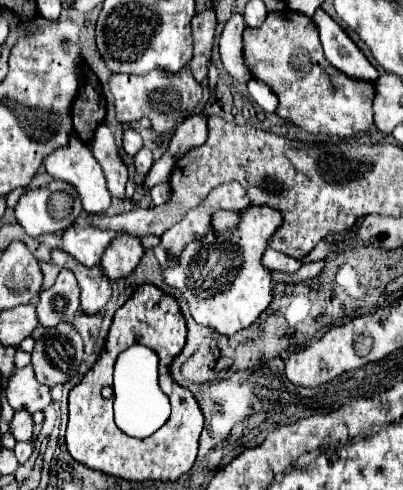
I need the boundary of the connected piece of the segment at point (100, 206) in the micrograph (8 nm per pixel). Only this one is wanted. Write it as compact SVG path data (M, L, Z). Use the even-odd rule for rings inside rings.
M70 135L68 139L68 145L64 147L58 147L56 151L52 151L46 159L44 159L44 167L48 171L48 175L52 175L54 179L60 179L60 181L68 181L76 187L80 199L82 199L82 205L84 205L84 211L86 213L104 213L110 205L110 193L106 189L106 181L104 181L104 173L102 173L102 167L100 163L96 161L96 157L92 155L90 147L86 143L82 143L76 135Z

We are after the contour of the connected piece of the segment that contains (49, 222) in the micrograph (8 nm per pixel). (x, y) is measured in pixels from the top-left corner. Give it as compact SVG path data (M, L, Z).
M38 187L32 191L26 191L22 199L16 205L16 219L24 227L24 231L30 237L40 237L46 233L60 233L64 231L64 221L56 223L48 215L48 197L50 189L48 187Z

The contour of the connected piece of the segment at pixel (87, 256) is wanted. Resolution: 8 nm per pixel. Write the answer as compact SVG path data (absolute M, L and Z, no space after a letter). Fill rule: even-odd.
M72 225L62 235L62 249L86 267L96 267L102 261L114 235L110 231L96 231L84 225Z

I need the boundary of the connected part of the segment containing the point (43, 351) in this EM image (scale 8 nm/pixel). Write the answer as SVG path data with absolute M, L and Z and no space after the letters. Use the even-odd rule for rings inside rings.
M60 323L46 329L32 351L32 367L36 379L46 387L68 383L78 375L84 359L84 343L72 323Z

